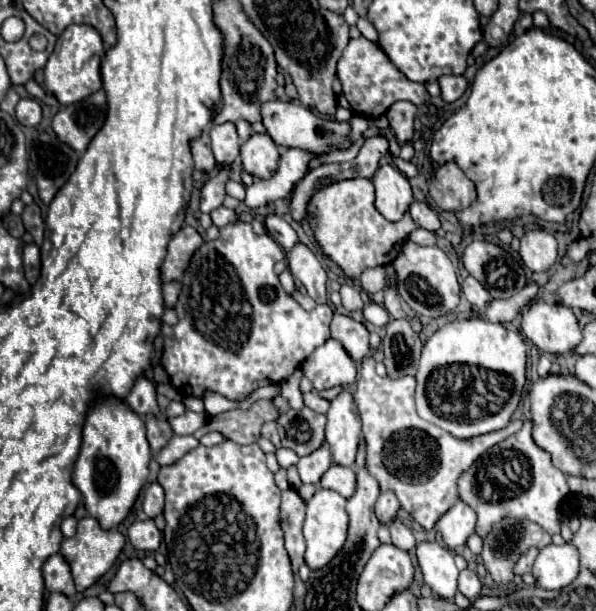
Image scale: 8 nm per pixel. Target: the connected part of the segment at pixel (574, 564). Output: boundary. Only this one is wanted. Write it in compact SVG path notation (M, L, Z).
M549 544L539 550L533 576L541 588L561 590L579 574L579 550L573 544Z

